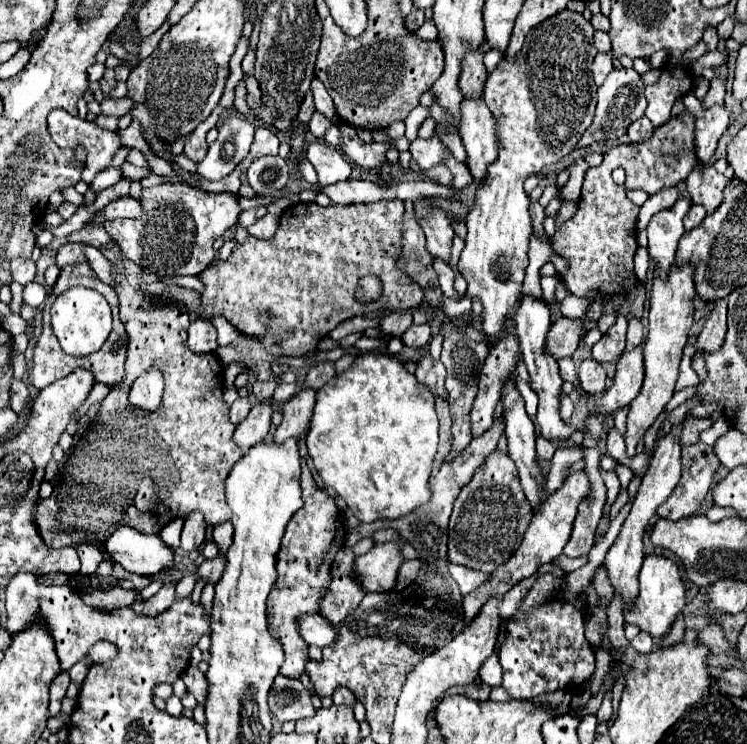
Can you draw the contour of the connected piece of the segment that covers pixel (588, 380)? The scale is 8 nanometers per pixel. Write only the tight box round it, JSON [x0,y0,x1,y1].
[579,360,607,396]

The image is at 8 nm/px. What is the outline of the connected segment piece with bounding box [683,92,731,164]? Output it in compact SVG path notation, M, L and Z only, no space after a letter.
M693 92L683 96L683 104L687 110L697 114L697 140L695 140L697 158L701 164L709 162L721 134L731 126L731 110L725 104L715 104L705 110L695 102Z

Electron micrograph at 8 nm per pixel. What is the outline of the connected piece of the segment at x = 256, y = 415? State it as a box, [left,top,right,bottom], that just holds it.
[233,400,273,446]

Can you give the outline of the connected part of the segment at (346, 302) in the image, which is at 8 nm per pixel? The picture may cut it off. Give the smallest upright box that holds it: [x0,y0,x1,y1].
[199,200,423,356]

